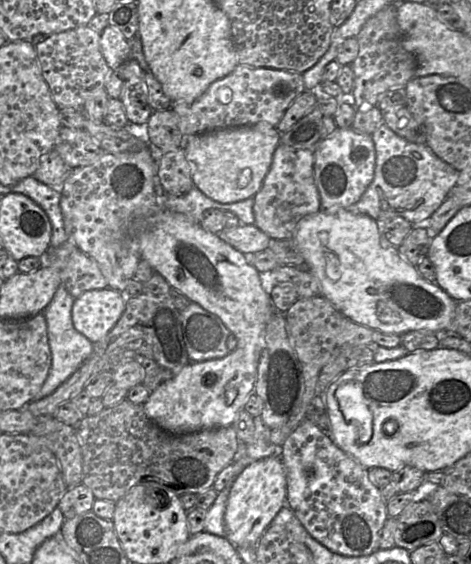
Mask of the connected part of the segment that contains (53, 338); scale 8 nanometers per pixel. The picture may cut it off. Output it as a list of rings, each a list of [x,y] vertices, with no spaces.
[[[59,286],[51,302],[43,310],[47,324],[48,344],[52,362],[48,376],[34,400],[45,398],[60,387],[75,371],[90,358],[94,344],[79,333],[72,322],[72,306],[75,298],[63,287]]]

